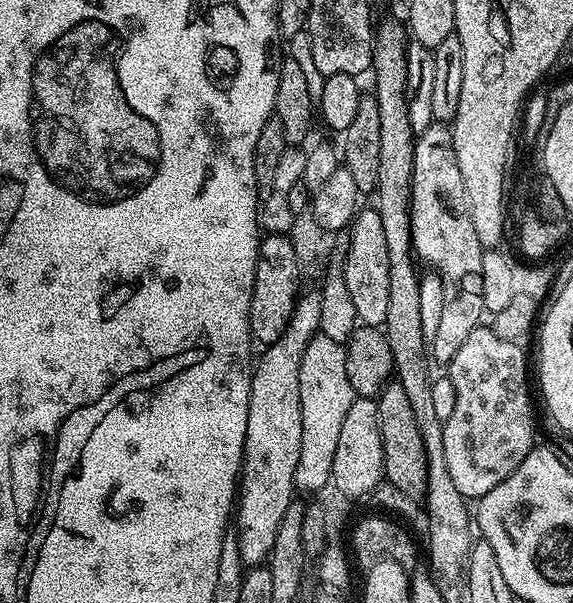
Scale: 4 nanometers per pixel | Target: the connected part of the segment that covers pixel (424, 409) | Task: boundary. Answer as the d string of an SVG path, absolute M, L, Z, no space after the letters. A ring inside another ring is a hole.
M386 20L382 25L377 25L372 65L372 95L376 98L376 106L380 106L380 178L376 189L376 207L380 222L384 225L384 239L388 245L388 318L384 331L394 359L393 375L396 377L396 383L404 386L404 391L408 394L408 403L412 405L416 426L420 430L420 442L424 442L426 451L424 516L430 519L428 567L439 581L461 581L465 577L466 564L470 558L472 512L471 509L470 512L466 509L468 501L460 494L460 490L456 490L455 484L452 483L452 474L448 470L448 457L444 454L444 422L436 415L432 403L432 371L430 372L431 365L428 363L428 342L420 327L420 272L414 269L416 257L410 229L410 183L416 133L412 130L412 122L408 122L406 102L408 32L399 24L394 20Z

